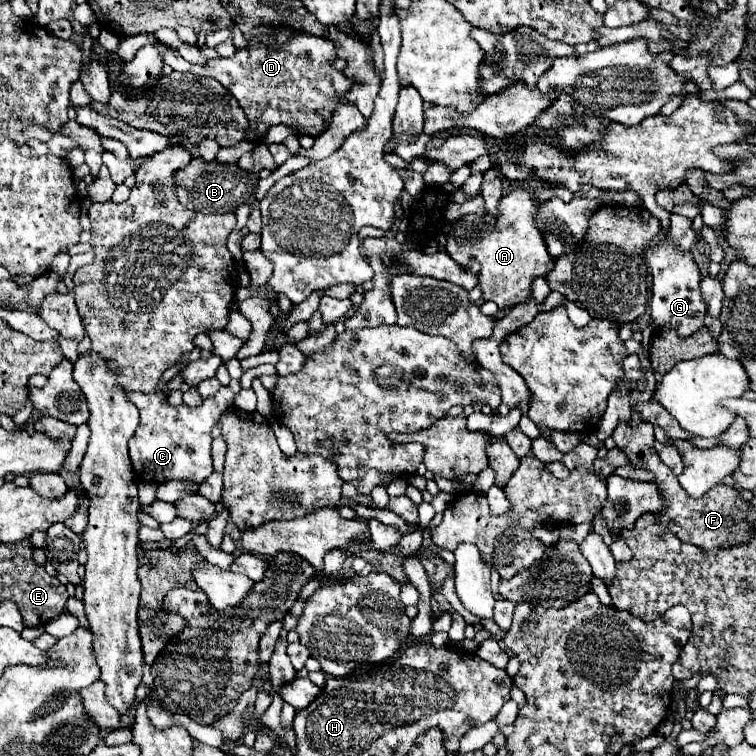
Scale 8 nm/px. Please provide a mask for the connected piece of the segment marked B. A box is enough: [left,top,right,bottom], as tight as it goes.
[175,157,259,213]

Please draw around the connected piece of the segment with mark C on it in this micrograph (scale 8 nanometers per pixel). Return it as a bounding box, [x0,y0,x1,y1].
[127,381,239,483]

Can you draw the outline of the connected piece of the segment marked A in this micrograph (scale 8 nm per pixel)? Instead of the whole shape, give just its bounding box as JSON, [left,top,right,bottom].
[447,191,553,307]

